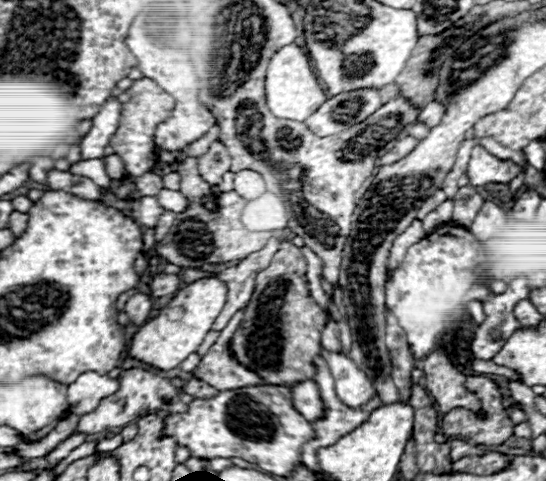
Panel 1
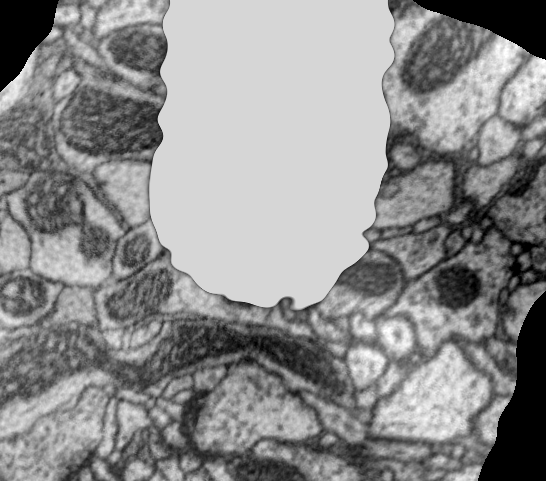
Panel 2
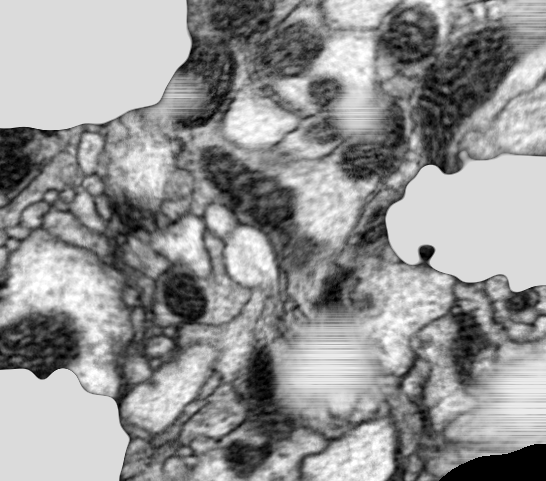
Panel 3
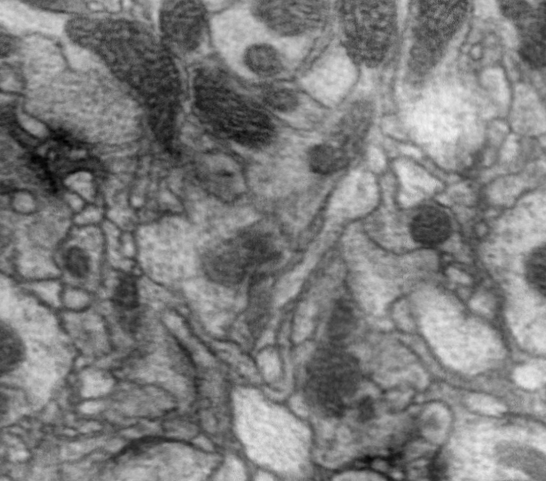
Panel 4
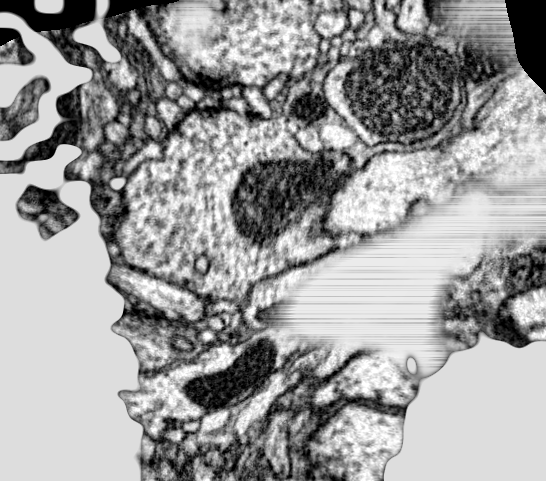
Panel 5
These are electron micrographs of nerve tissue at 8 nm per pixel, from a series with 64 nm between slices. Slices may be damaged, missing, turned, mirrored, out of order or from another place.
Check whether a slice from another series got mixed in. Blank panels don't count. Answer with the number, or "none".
5

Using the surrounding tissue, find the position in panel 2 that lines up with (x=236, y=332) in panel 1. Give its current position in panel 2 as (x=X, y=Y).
(x=378, y=249)

